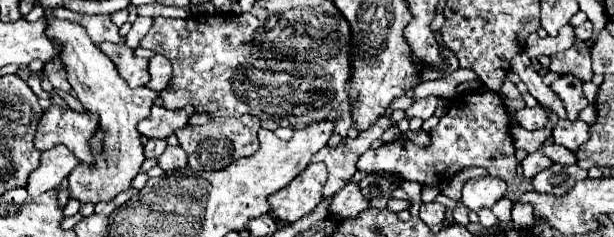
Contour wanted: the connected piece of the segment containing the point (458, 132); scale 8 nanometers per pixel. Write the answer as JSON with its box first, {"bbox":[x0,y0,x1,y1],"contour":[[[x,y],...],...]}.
{"bbox":[358,91,516,185],"contour":[[[494,91],[486,93],[462,93],[450,103],[448,113],[430,131],[430,147],[420,149],[412,141],[400,137],[380,149],[368,149],[358,159],[360,171],[386,171],[396,173],[406,181],[418,181],[422,185],[442,185],[454,173],[466,167],[484,167],[492,177],[512,181],[516,177],[516,157],[514,143],[510,137],[510,119],[502,97]]]}

